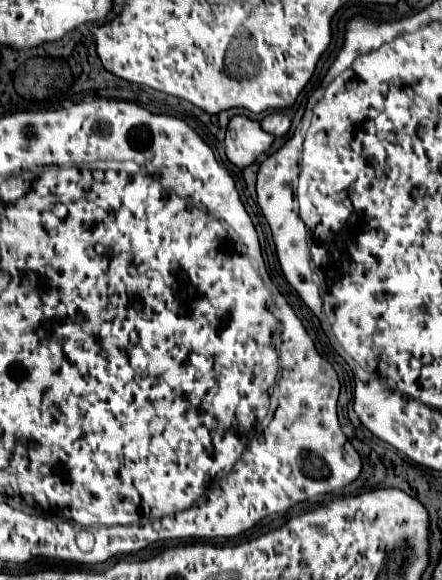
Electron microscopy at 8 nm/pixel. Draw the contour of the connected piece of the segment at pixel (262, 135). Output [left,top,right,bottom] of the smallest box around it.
[224,114,274,168]

